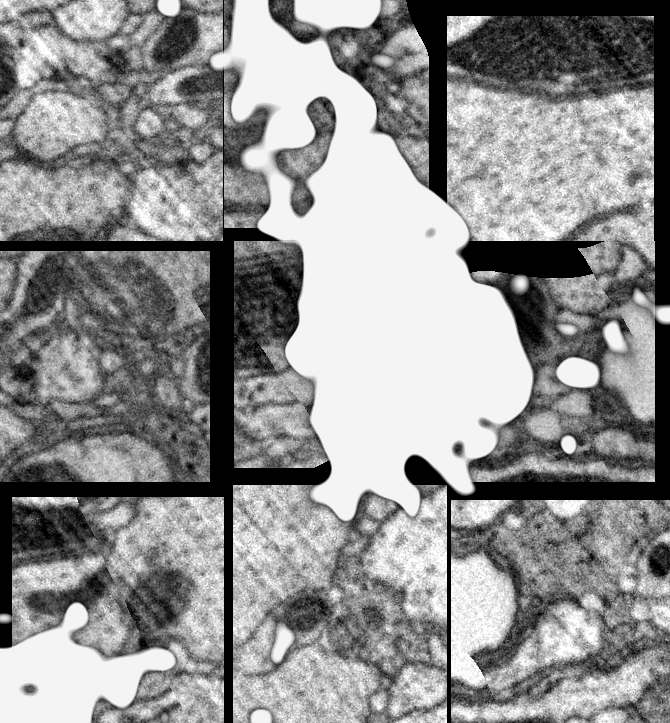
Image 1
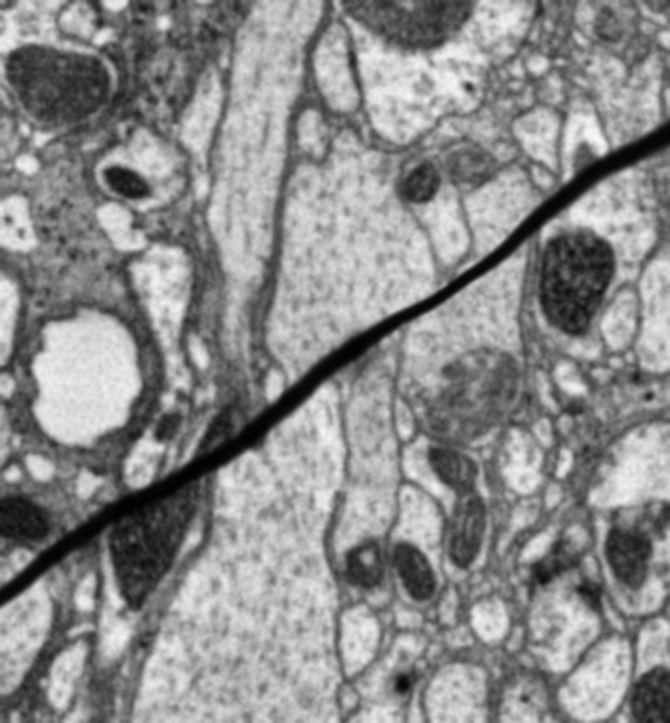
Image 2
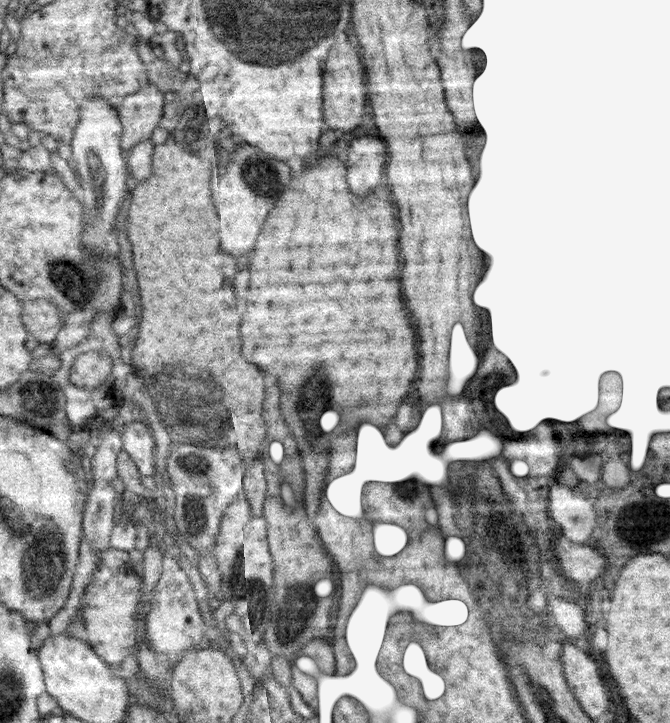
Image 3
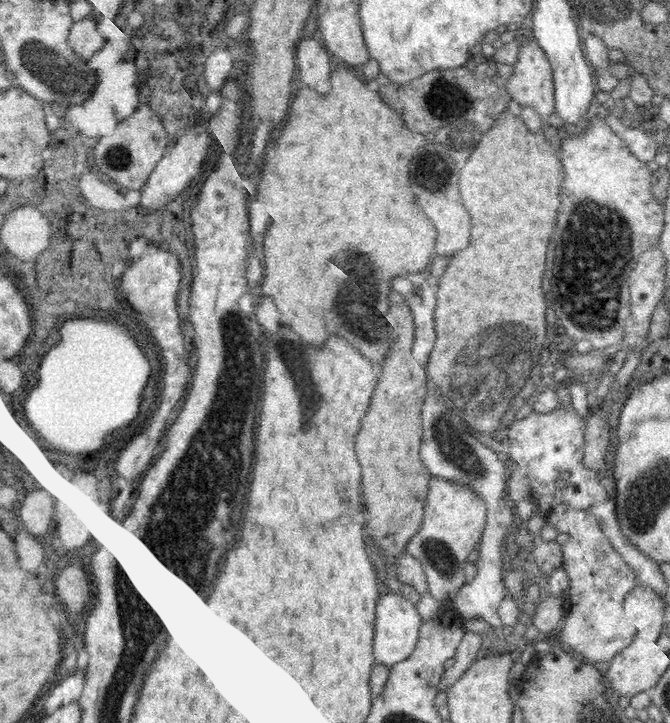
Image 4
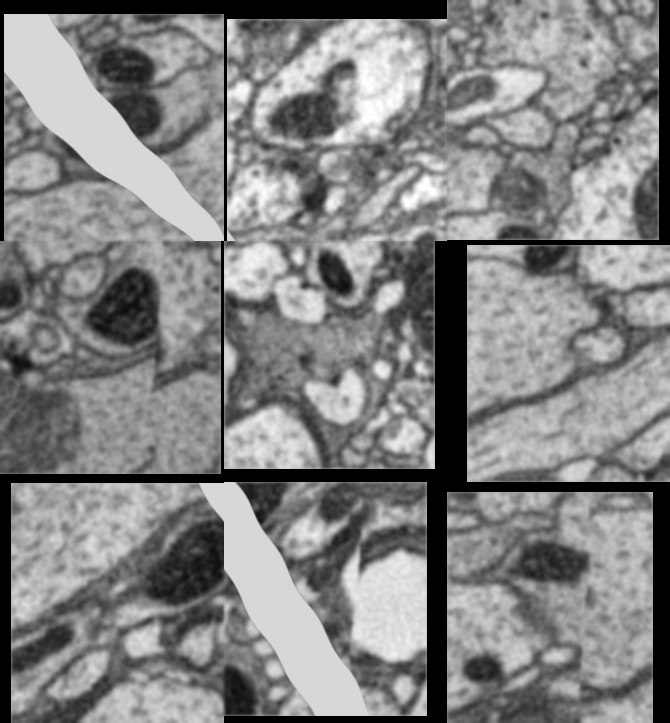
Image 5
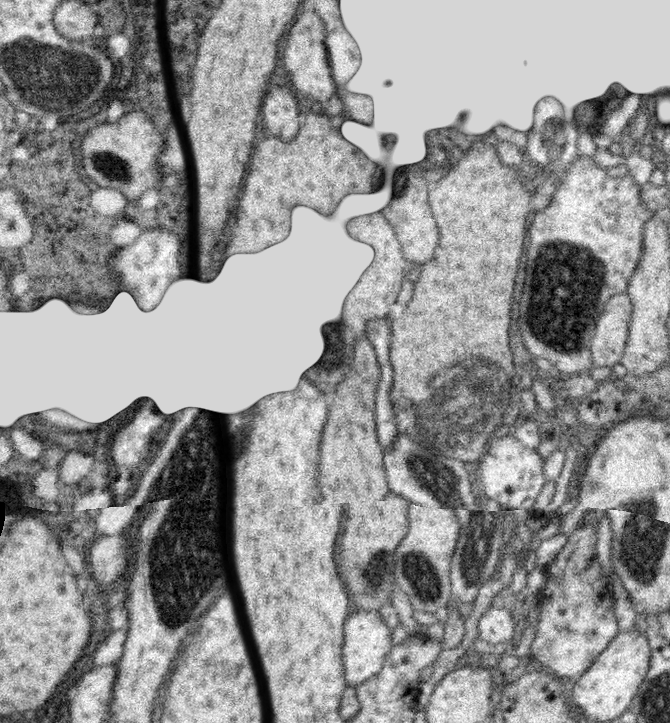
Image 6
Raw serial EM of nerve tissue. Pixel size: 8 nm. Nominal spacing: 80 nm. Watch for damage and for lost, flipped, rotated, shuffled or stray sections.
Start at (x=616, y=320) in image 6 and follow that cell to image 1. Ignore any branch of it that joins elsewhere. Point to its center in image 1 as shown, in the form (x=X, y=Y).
(x=251, y=393)

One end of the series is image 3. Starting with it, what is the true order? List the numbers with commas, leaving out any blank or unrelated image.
3, 5, 2, 6, 1, 4

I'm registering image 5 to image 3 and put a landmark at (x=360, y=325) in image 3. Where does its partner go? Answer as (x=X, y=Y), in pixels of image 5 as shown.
(x=618, y=626)

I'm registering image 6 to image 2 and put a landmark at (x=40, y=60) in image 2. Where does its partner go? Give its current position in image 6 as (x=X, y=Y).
(x=36, y=53)

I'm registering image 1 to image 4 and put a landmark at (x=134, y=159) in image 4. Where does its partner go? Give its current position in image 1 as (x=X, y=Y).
(x=668, y=570)

